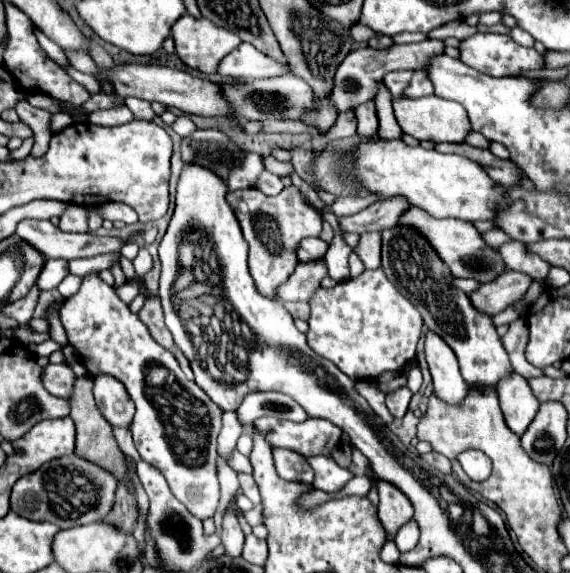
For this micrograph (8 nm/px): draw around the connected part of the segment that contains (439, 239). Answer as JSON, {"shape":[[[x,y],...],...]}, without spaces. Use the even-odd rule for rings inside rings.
{"shape":[[[407,208],[399,216],[401,226],[409,226],[415,232],[419,232],[431,248],[437,252],[437,256],[449,266],[451,274],[457,278],[473,278],[477,282],[491,282],[495,276],[505,272],[505,264],[495,248],[489,248],[477,228],[471,222],[465,220],[435,220],[433,216],[427,216],[427,212],[419,212],[419,208]]]}

